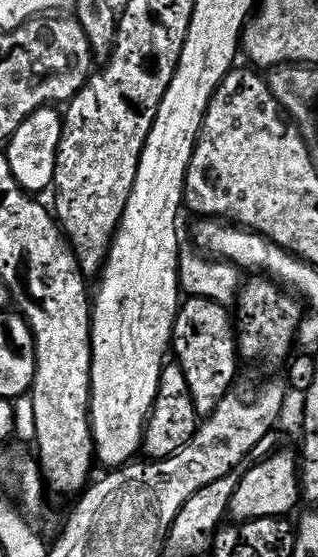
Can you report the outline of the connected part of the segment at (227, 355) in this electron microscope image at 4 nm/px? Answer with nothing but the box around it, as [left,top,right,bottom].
[171,298,239,417]

